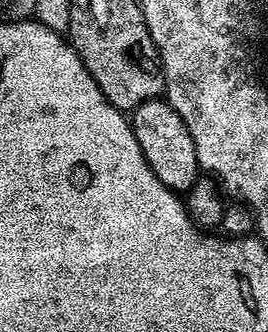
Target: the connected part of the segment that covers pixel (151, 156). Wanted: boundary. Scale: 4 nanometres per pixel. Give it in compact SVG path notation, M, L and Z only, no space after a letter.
M164 99L145 101L139 108L132 110L131 124L151 171L159 175L159 183L178 195L188 193L199 178L199 166L195 143L191 143L191 131L187 131L187 123L179 119L179 111L175 111L175 107L171 107Z

